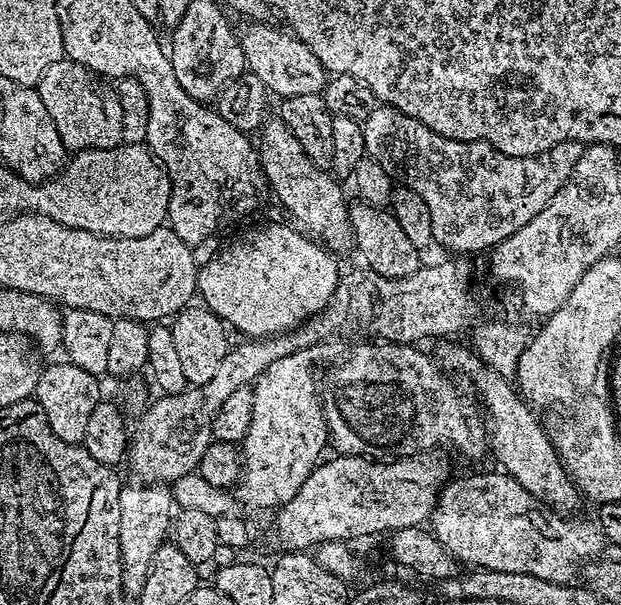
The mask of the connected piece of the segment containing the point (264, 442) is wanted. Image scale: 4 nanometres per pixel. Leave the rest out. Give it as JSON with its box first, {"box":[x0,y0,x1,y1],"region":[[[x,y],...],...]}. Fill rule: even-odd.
{"box":[236,343,334,509],"region":[[[325,343],[284,355],[284,359],[276,359],[276,363],[264,367],[262,374],[255,379],[252,386],[252,423],[248,423],[248,433],[240,442],[242,474],[238,476],[236,497],[241,504],[243,501],[254,509],[281,509],[294,498],[300,487],[304,487],[304,479],[308,479],[315,465],[319,464],[323,456],[322,448],[328,445],[328,434],[326,421],[322,417],[320,385],[318,389],[318,381],[314,378],[314,365],[328,360],[334,353],[334,347],[333,344]]]}

